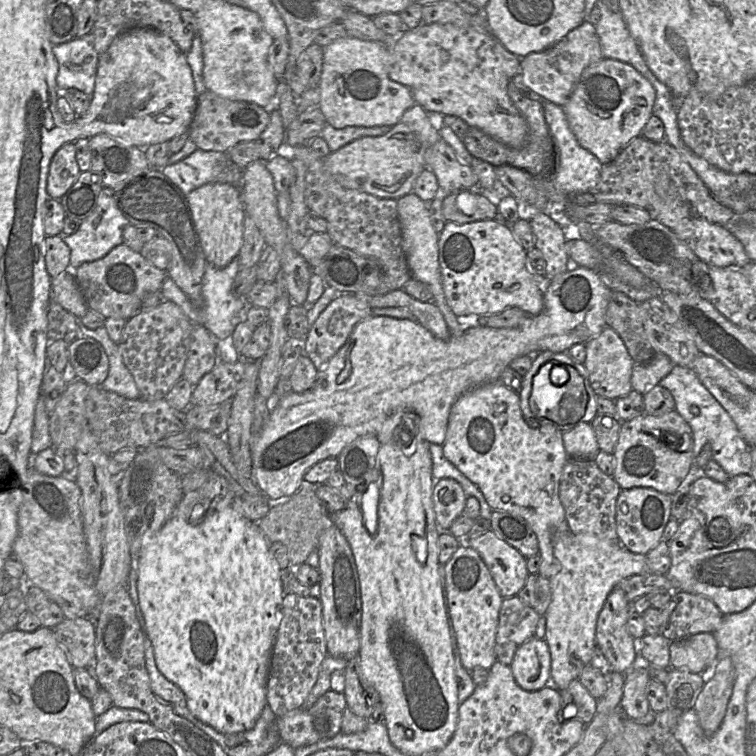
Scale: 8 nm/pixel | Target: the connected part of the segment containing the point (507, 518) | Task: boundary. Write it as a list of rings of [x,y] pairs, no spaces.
[[[493,510],[491,530],[499,538],[516,548],[526,558],[539,553],[539,543],[536,533],[529,523],[517,514]]]

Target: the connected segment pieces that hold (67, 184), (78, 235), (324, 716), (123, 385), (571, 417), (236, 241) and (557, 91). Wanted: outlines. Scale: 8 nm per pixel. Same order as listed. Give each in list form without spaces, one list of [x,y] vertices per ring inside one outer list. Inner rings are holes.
[[[74,142],[61,146],[54,154],[48,171],[47,194],[59,200],[77,181],[81,171],[76,161]]]
[[[103,189],[98,198],[98,204],[90,217],[80,223],[75,234],[62,236],[70,249],[69,269],[72,273],[86,262],[93,262],[106,256],[113,248],[123,244],[123,229],[130,224],[120,211],[113,192]]]
[[[329,690],[309,709],[300,708],[277,717],[281,742],[296,749],[333,738],[341,732],[346,707],[344,693]]]
[[[78,318],[77,325],[86,338],[92,338],[101,344],[109,360],[109,371],[105,381],[100,385],[102,389],[114,392],[127,399],[138,399],[140,391],[133,376],[125,366],[118,344],[114,343],[104,326],[95,330],[87,328]]]
[[[547,361],[540,368],[533,381],[532,400],[540,415],[547,417],[557,426],[580,420],[585,414],[588,394],[583,377],[569,364]]]
[[[208,183],[186,195],[207,263],[227,266],[239,253],[243,241],[245,208],[241,189],[229,183]]]
[[[583,21],[553,46],[540,52],[532,52],[520,60],[523,83],[540,95],[544,101],[563,107],[588,66],[603,58],[595,25]]]

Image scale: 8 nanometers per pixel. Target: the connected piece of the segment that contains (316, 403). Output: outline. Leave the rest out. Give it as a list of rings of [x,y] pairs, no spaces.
[[[576,267],[573,270],[555,276],[543,295],[543,310],[535,316],[527,318],[520,326],[515,328],[489,328],[476,325],[467,328],[460,336],[451,336],[448,340],[442,340],[435,337],[429,330],[422,326],[416,319],[400,319],[389,316],[370,315],[358,322],[350,333],[345,344],[332,356],[327,365],[318,371],[314,386],[303,393],[290,391],[281,398],[278,405],[270,412],[269,422],[259,436],[253,437],[250,446],[252,458],[252,475],[256,478],[258,488],[269,499],[269,506],[275,506],[284,503],[290,499],[304,484],[303,478],[308,469],[316,463],[327,459],[337,458],[345,446],[355,439],[365,435],[377,435],[382,430],[386,420],[399,412],[415,412],[420,419],[419,433],[431,444],[443,445],[447,435],[449,416],[454,403],[466,392],[488,382],[500,380],[504,369],[510,366],[510,363],[520,356],[534,356],[539,352],[549,350],[554,353],[566,352],[570,347],[576,344],[585,344],[591,338],[599,335],[607,326],[605,320],[606,309],[611,297],[611,292],[600,277],[598,271]]]

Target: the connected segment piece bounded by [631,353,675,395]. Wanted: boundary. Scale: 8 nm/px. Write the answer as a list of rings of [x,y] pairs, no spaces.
[[[656,353],[648,364],[635,364],[631,376],[632,389],[642,395],[647,393],[658,385],[674,366],[669,357],[662,353]]]

